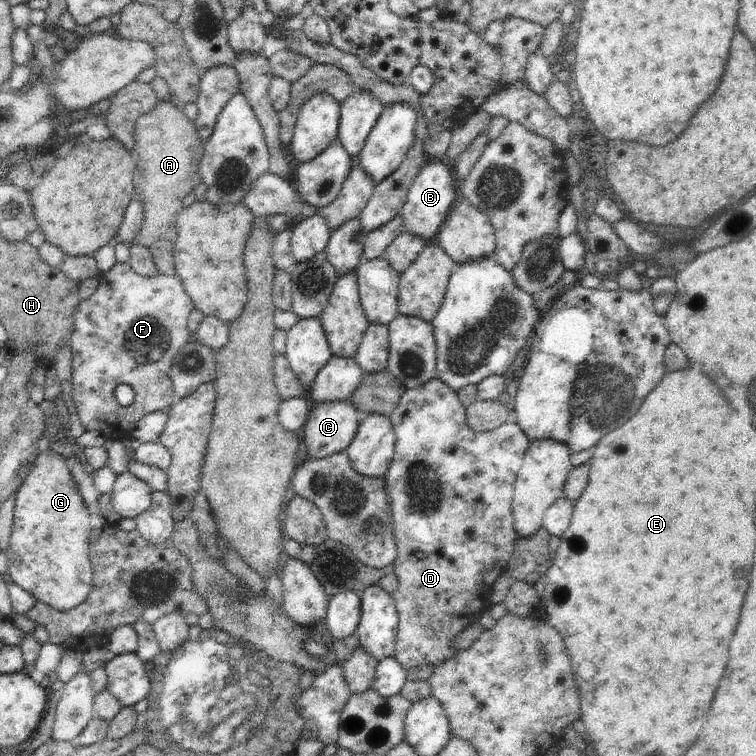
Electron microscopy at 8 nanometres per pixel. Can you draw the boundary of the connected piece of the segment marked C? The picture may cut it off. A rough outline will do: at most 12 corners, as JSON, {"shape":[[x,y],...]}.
{"shape":[[351,399],[312,405],[309,459],[345,451],[366,417]]}

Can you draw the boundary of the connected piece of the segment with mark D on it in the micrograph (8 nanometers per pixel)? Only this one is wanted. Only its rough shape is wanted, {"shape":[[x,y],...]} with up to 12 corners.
{"shape":[[434,378],[389,416],[405,671],[492,608],[531,442]]}

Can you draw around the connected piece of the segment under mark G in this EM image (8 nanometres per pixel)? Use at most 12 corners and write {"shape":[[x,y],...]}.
{"shape":[[40,452],[15,494],[13,582],[60,612],[92,588],[92,515]]}

